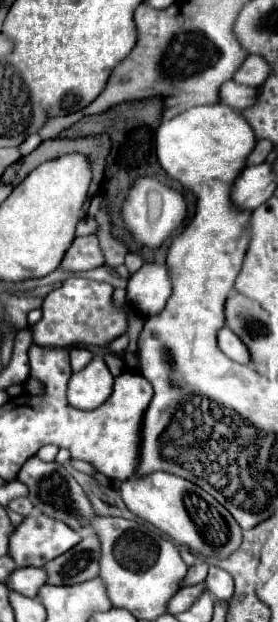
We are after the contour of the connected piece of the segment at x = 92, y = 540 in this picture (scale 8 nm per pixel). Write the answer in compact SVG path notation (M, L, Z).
M85 535L73 549L45 565L45 569L49 569L49 585L73 585L97 577L99 557L101 543L97 535Z

